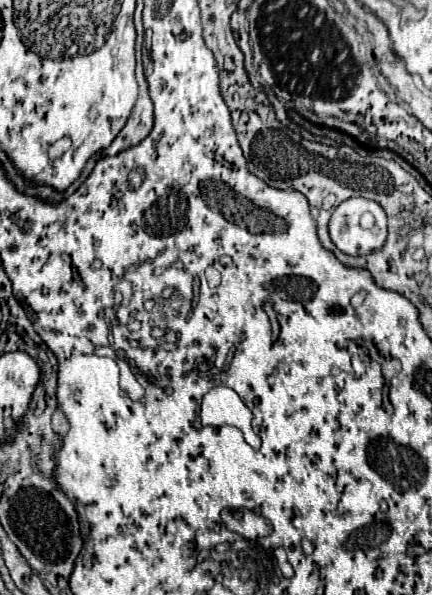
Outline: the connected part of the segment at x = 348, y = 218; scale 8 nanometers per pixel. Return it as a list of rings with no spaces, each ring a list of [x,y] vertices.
[[[363,197],[347,199],[333,211],[329,221],[329,235],[339,251],[353,257],[379,251],[387,239],[387,215],[375,201],[369,201]]]

